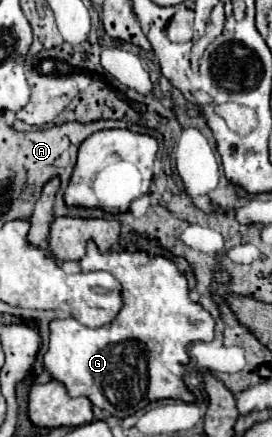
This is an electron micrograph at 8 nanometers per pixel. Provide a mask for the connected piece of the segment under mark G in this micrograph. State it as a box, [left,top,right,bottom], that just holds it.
[43,243,215,419]

